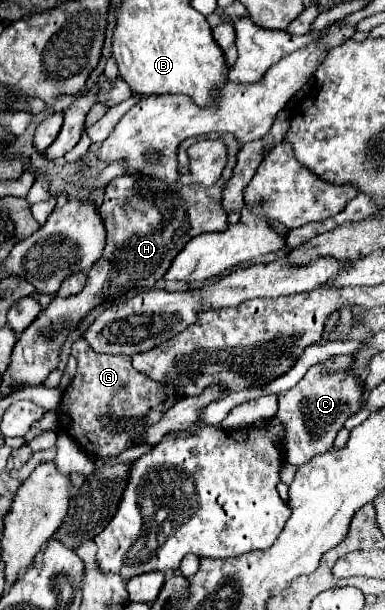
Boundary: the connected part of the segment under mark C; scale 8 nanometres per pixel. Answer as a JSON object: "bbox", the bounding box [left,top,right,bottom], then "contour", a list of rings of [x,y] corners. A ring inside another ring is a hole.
{"bbox":[277,356,363,466],"contour":[[[337,356],[323,364],[309,368],[305,378],[287,392],[279,394],[279,410],[277,418],[285,424],[287,438],[287,462],[293,466],[303,466],[311,462],[317,454],[329,452],[333,448],[335,436],[341,430],[343,422],[355,414],[363,402],[363,386],[347,374],[351,364],[351,356]],[[325,370],[335,370],[335,374],[323,376]]]}

